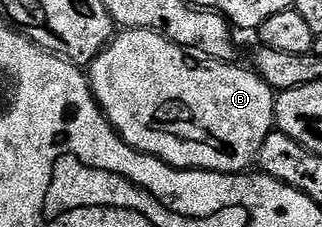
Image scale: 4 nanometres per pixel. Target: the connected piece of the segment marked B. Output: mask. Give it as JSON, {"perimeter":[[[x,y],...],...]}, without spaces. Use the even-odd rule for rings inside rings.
{"perimeter":[[[144,28],[120,31],[89,65],[91,93],[120,138],[137,151],[156,156],[172,168],[246,173],[250,169],[247,167],[256,163],[261,142],[265,142],[275,128],[275,89],[254,70],[238,68],[215,58],[204,59],[204,64],[194,64],[187,56],[190,56],[188,49],[166,40],[160,32]]]}

